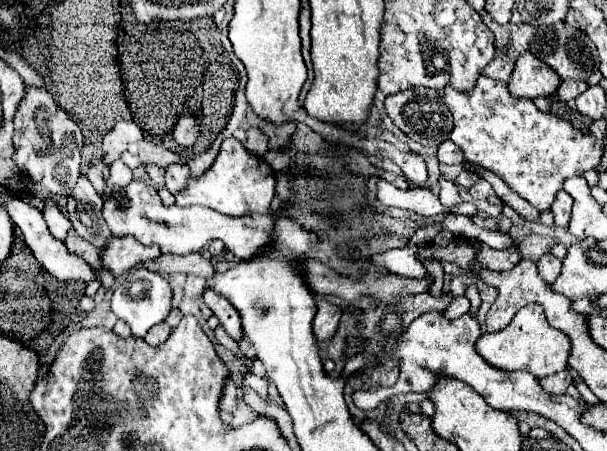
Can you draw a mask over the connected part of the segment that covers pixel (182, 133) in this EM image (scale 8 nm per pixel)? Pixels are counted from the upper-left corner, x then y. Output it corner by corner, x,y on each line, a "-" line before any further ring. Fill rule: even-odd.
182,111
172,131
174,141
183,147
192,147
200,135
202,135
202,125
198,123
194,111

